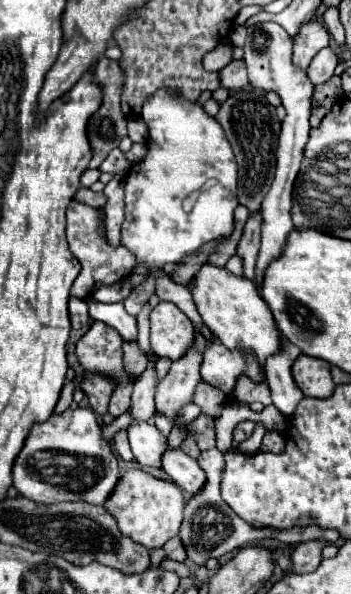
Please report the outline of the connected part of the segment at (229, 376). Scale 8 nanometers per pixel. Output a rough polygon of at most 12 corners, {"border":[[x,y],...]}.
{"border":[[206,339],[200,375],[232,395],[240,375],[264,381],[252,355]]}

